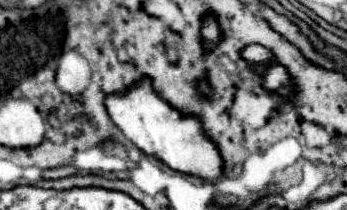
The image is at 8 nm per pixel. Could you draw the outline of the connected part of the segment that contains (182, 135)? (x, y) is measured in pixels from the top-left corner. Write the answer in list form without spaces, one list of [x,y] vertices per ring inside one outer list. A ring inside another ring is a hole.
[[[143,77],[141,81],[133,83],[127,91],[107,95],[105,107],[113,125],[125,135],[125,139],[133,147],[141,149],[145,155],[163,161],[173,171],[199,177],[205,183],[217,183],[223,175],[225,161],[221,159],[217,143],[205,133],[203,121],[197,115],[183,113],[175,109],[171,103],[167,103],[155,91],[153,81],[149,77]]]

